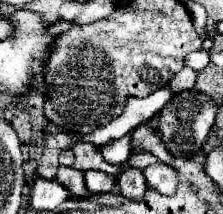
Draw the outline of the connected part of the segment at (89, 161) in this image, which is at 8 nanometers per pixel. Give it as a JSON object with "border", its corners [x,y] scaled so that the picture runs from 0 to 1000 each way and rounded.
{"border":[[[345,664],[327,682],[327,710],[336,710],[336,766],[327,776],[345,794],[462,794],[462,804],[489,804],[507,822],[525,822],[525,804],[534,804],[534,776],[480,766],[453,729],[453,701],[417,673]]]}

